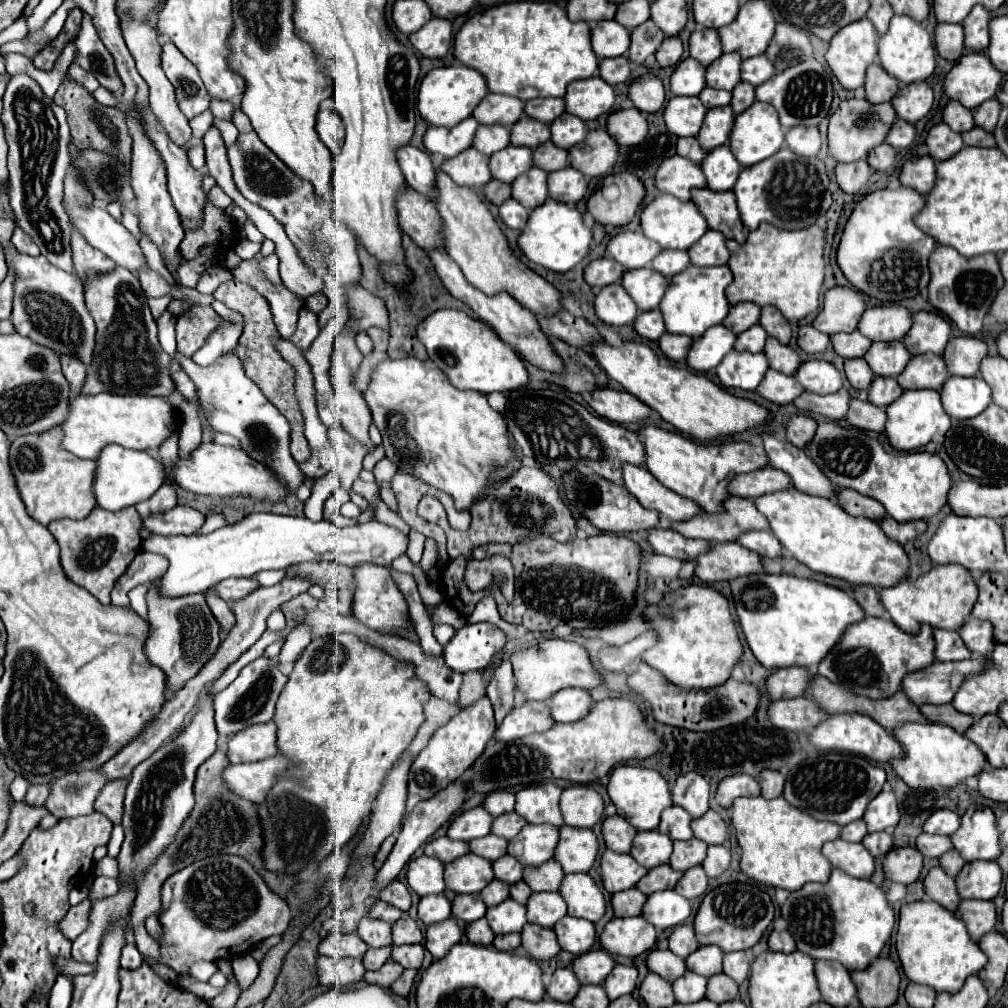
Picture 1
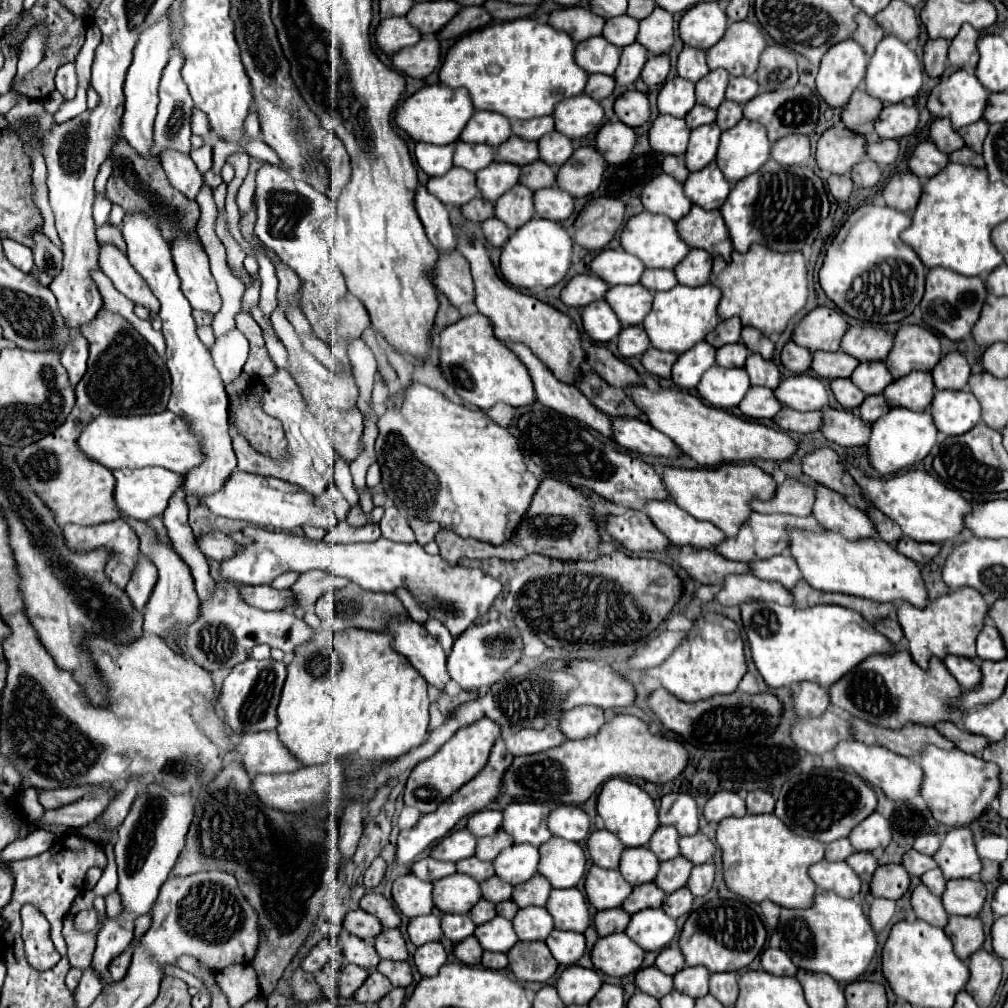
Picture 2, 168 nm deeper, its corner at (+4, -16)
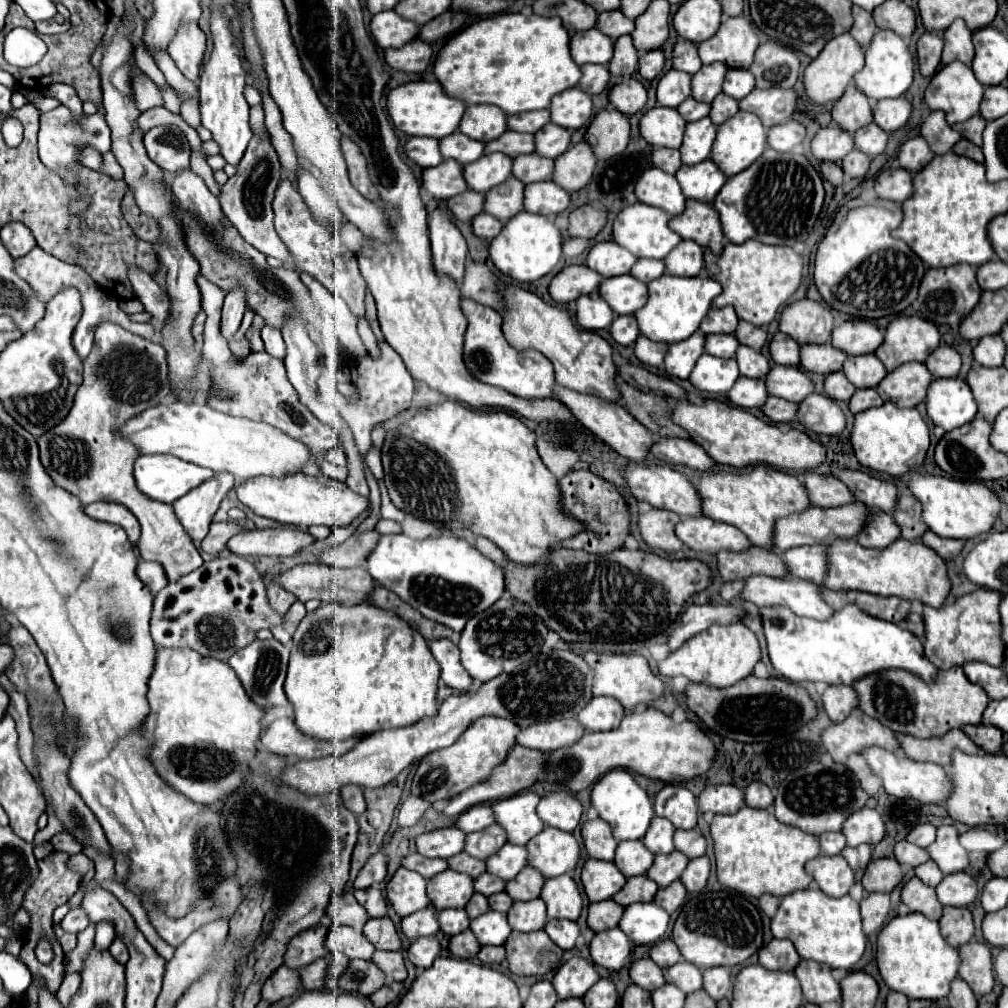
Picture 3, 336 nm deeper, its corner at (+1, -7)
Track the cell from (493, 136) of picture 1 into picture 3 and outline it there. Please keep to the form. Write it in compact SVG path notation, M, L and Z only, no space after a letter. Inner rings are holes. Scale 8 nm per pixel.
M456 131L446 139L440 139L440 153L444 159L456 159L462 165L468 165L484 155L484 143L466 137L464 133Z

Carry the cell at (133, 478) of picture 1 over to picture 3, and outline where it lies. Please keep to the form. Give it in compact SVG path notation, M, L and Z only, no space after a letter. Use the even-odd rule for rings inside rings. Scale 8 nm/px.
M140 455L134 465L134 477L138 489L150 499L174 503L190 489L214 477L214 471L174 455Z

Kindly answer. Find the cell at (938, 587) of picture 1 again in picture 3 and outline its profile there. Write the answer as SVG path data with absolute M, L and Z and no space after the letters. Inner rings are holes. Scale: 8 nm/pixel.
M980 589L970 595L958 597L940 609L924 607L924 625L926 625L924 653L926 653L926 657L942 671L948 671L952 667L962 667L964 663L970 663L970 661L982 661L992 667L1002 667L1002 651L1006 651L1006 645L1002 643L1002 623L1000 623L1000 615L998 615L1000 601L1002 601L1002 595L998 591Z

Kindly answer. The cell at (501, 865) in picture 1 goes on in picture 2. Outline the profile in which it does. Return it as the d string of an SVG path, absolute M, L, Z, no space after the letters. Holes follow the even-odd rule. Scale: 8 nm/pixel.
M491 876L485 882L481 882L481 890L483 890L483 898L487 898L495 904L509 900L513 894L513 886L505 884L505 880L501 880L499 876Z

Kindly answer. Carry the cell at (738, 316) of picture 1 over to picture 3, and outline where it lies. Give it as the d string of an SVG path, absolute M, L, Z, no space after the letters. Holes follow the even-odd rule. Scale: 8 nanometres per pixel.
M722 307L722 309L710 309L710 315L702 319L700 329L702 333L734 333L738 325L738 317L734 313L734 307Z

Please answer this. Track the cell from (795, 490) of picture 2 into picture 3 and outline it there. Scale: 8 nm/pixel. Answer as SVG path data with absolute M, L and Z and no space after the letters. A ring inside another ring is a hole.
M808 471L804 473L804 485L814 507L840 507L854 503L850 489L840 479L834 479L834 475L818 475Z

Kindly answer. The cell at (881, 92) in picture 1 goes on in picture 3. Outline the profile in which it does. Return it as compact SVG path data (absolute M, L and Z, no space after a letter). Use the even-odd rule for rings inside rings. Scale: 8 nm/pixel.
M854 85L846 87L844 95L832 107L832 119L844 131L856 131L868 123L872 123L872 107L868 97L858 91Z

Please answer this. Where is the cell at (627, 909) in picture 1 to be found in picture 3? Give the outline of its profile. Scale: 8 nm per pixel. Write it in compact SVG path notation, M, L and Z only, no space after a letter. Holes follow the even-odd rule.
M612 899L590 903L586 923L594 933L606 931L606 929L612 929L618 925L618 921L622 919L622 913L624 913L624 907L614 903Z

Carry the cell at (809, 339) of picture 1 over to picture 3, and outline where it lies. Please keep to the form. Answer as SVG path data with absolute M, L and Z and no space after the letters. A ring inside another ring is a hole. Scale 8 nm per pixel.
M780 331L772 337L768 349L770 349L774 363L780 363L780 365L798 365L800 363L800 345L792 337L782 335Z

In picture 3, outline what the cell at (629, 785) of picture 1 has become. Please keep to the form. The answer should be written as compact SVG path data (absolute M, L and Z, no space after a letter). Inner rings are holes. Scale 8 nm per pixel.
M614 769L610 773L606 773L594 787L592 787L592 807L598 811L598 815L610 825L614 839L618 841L626 841L626 839L642 839L642 835L646 833L652 817L654 817L654 809L652 809L652 801L648 799L646 791L632 779L632 775L624 769Z

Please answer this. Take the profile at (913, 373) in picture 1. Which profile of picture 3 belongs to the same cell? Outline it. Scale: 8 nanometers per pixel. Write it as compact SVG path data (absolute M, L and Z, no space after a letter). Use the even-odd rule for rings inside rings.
M904 363L890 371L876 387L886 401L894 401L898 407L916 407L926 399L932 375L924 363Z

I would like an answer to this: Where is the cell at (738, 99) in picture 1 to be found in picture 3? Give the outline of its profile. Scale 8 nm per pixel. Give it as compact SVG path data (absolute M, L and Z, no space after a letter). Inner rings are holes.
M720 93L716 95L716 99L712 101L712 109L710 109L710 119L714 125L722 125L726 119L734 117L738 113L738 101L730 99L728 95Z

